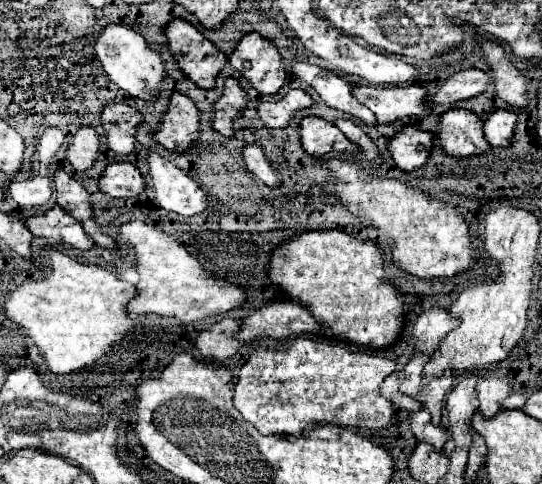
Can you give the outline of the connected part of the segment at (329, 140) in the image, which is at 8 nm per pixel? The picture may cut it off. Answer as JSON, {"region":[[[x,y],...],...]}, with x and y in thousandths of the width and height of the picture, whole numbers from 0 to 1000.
{"region":[[[566,240],[555,248],[552,289],[555,289],[555,302],[581,322],[596,322],[603,314],[622,314],[622,318],[662,314],[662,306],[651,293],[644,293],[625,264],[581,240]]]}

